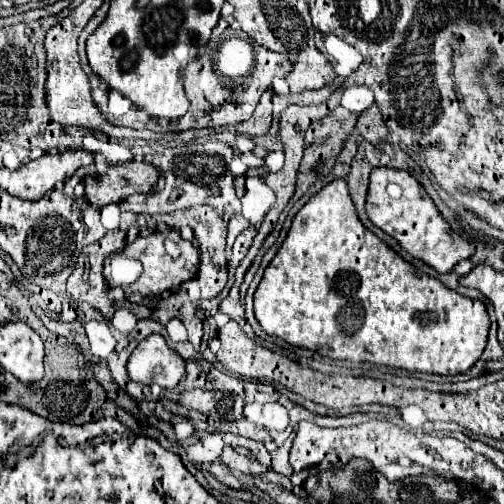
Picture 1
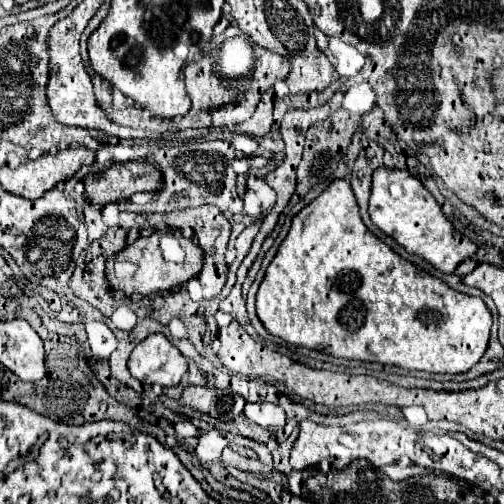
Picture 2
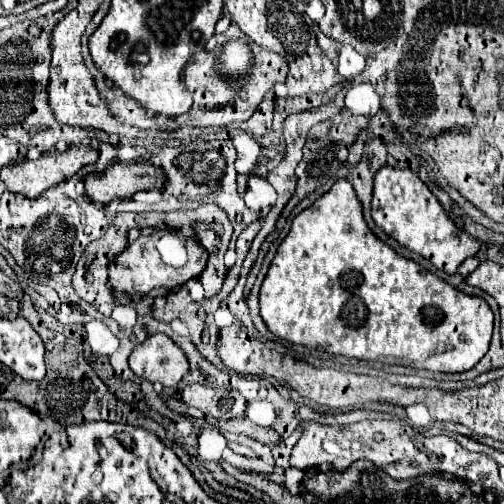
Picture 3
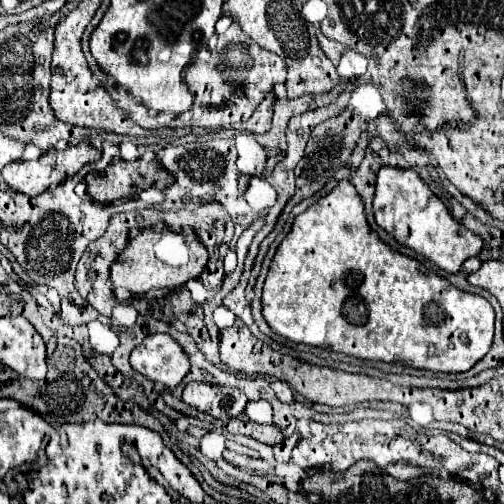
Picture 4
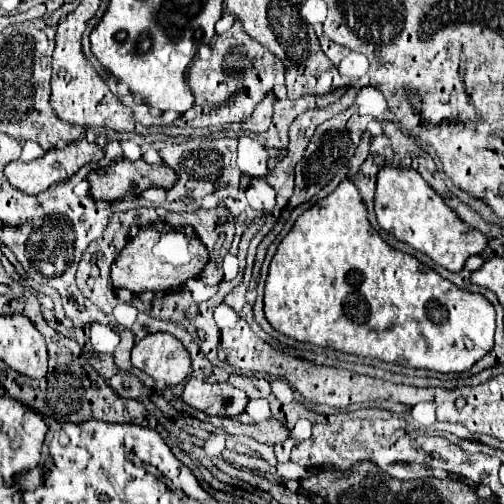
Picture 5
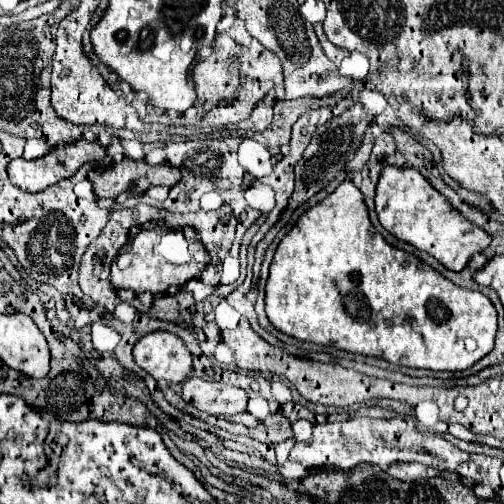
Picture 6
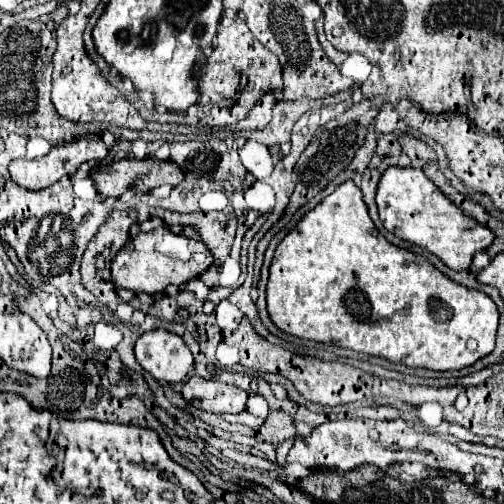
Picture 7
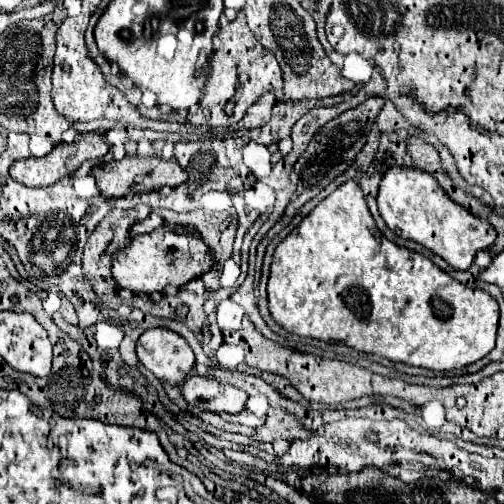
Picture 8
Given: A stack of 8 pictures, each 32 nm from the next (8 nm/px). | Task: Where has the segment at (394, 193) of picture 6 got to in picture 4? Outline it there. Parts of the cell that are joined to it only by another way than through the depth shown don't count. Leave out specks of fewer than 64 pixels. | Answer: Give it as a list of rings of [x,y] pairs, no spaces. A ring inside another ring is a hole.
[[[384,166],[376,174],[376,194],[374,194],[374,218],[376,224],[392,234],[396,230],[396,240],[414,252],[432,260],[438,268],[446,272],[458,272],[462,262],[476,256],[482,248],[480,236],[466,232],[446,210],[444,202],[420,180],[420,176],[410,168]]]

